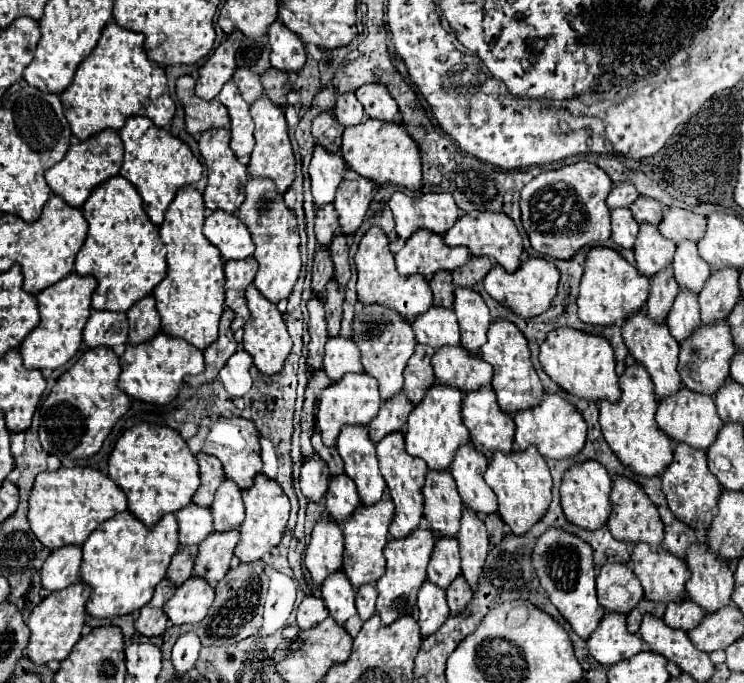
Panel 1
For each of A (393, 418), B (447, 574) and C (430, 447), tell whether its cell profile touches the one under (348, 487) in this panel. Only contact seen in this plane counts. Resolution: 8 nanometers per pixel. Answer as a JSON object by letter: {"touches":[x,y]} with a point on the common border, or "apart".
{"A":"apart","B":"apart","C":"apart"}

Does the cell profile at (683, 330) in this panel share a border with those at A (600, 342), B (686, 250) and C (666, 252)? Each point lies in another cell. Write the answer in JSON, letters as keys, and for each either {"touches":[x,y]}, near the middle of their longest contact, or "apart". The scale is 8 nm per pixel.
{"A":"apart","B":{"touches":[689,289]},"C":"apart"}

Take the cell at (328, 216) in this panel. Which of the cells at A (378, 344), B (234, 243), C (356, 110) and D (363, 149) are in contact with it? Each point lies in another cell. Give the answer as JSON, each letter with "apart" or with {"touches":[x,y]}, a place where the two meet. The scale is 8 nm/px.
{"A":"apart","B":"apart","C":"apart","D":"apart"}

